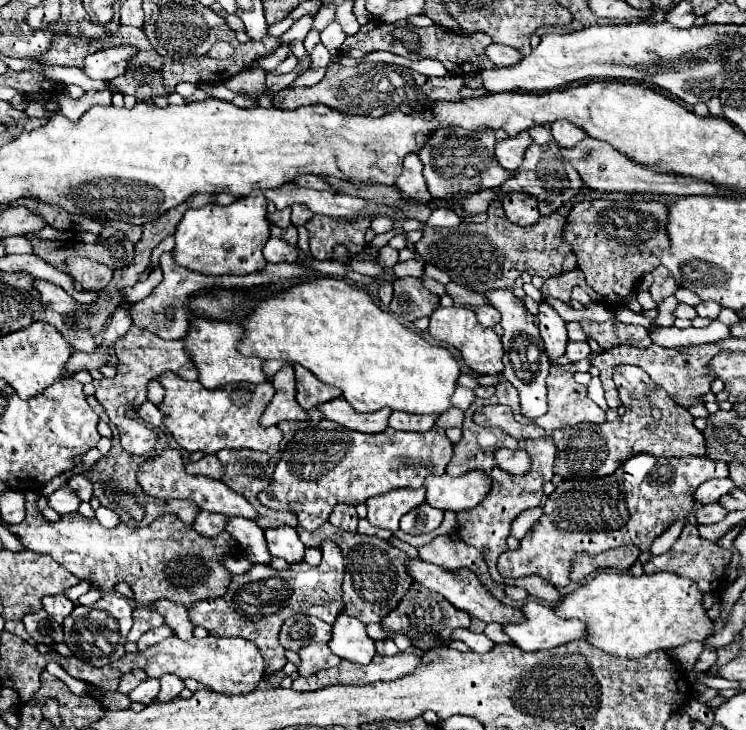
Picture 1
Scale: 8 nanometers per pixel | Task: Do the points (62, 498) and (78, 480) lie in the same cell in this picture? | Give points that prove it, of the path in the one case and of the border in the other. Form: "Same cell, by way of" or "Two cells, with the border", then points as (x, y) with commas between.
Two cells, with the border (68, 484), (68, 486), (71, 487), (73, 491), (75, 491), (77, 497), (79, 497), (79, 499), (81, 499), (82, 502)

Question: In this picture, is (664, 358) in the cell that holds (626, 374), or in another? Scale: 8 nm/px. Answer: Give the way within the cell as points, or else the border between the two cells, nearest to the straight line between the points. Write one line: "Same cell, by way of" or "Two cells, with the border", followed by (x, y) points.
Two cells, with the border (622, 405), (618, 390), (613, 381), (615, 367), (618, 367), (620, 364), (631, 364), (643, 368), (651, 376), (651, 379), (669, 393), (672, 398)

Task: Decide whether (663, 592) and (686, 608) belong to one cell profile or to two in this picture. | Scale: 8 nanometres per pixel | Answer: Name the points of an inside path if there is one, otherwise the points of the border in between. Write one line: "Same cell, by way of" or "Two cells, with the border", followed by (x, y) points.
Same cell, by way of (675, 605)

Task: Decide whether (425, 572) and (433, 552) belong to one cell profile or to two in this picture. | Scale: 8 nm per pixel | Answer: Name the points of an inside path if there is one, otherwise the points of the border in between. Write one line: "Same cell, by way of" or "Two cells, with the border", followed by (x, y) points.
Two cells, with the border (419, 557), (426, 562), (445, 567), (449, 571), (463, 571), (464, 568), (467, 568), (476, 573), (481, 581)

